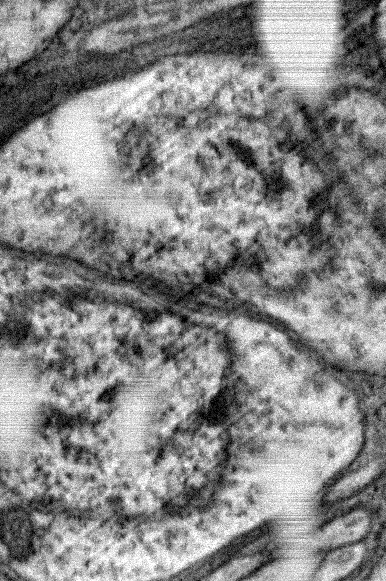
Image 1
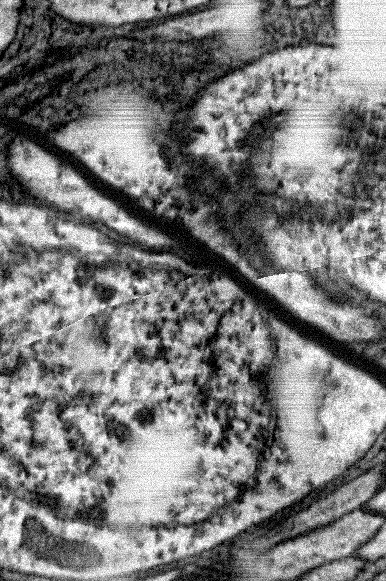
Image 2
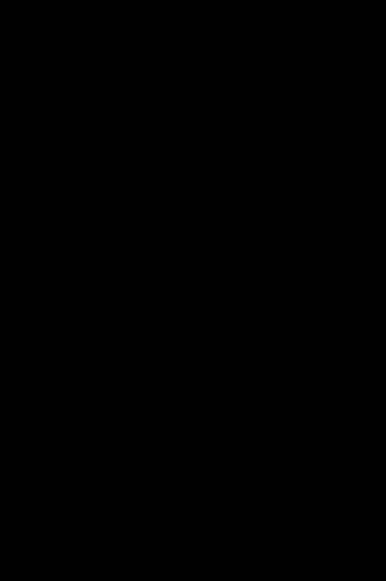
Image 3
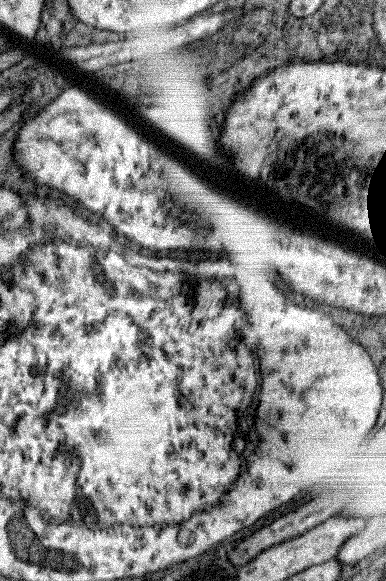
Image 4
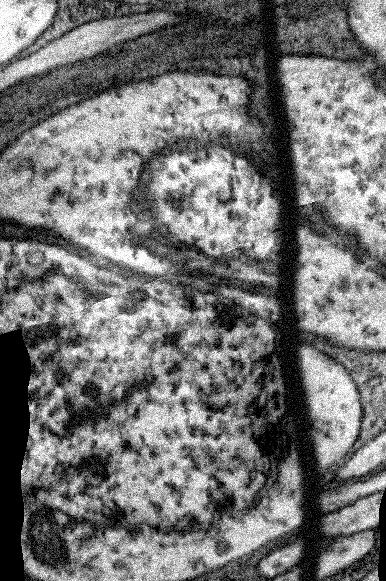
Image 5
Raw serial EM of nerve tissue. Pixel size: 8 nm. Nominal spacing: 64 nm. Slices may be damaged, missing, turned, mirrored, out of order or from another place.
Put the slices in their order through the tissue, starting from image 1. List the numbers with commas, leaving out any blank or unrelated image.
1, 5, 4, 2

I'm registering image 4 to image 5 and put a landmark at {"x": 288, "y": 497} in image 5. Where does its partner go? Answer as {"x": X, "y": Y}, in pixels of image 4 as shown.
{"x": 252, "y": 487}

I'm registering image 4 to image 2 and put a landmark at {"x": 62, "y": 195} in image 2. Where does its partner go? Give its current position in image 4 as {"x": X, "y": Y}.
{"x": 78, "y": 181}

